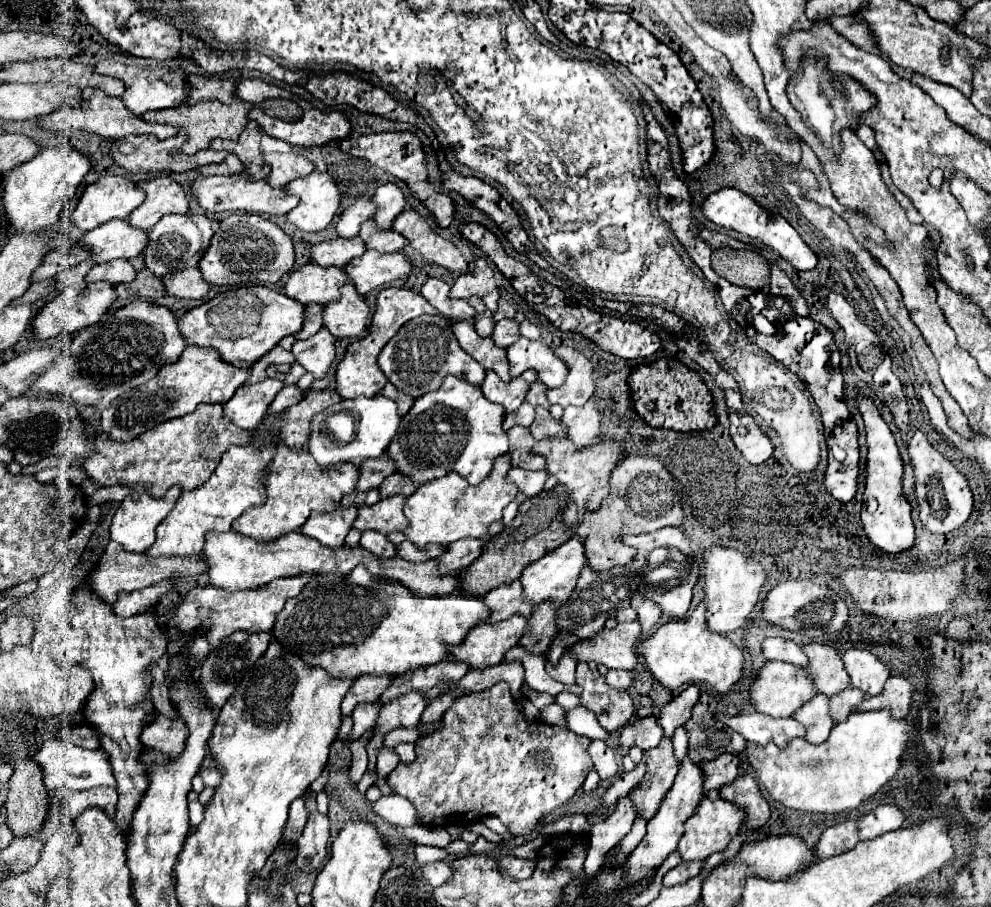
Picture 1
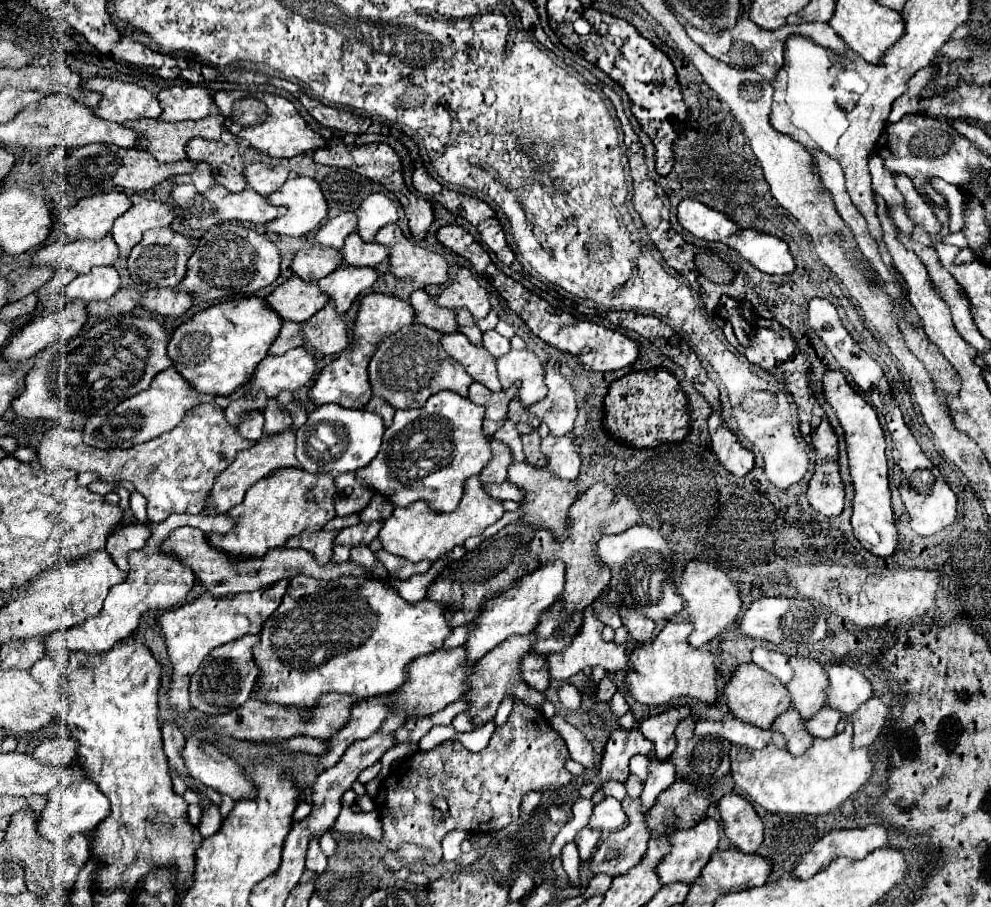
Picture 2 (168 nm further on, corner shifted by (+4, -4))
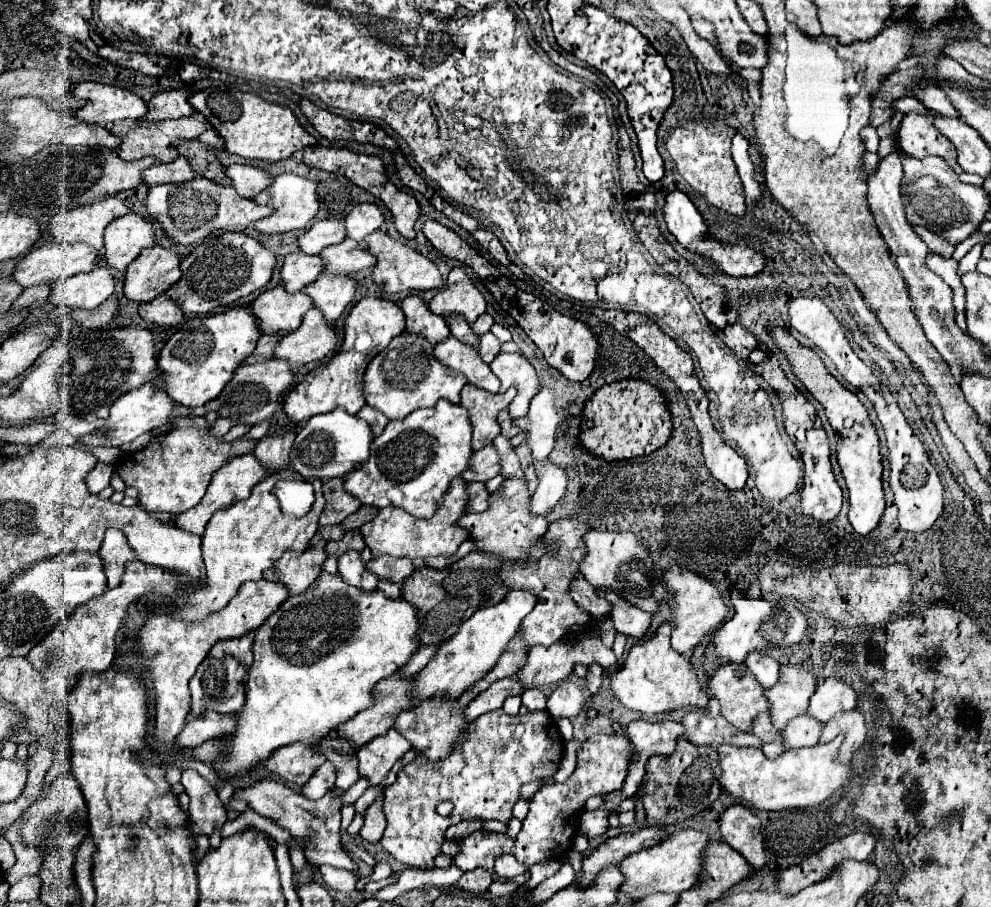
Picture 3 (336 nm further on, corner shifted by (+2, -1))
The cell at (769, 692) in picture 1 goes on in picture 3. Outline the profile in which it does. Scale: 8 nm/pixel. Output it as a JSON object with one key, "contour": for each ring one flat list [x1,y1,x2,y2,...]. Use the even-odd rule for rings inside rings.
{"contour":[[745,663,721,665,709,677,709,693,719,701,721,715,739,731,749,731,753,717,757,717,759,713,765,711,763,689,761,689,761,685,757,685,757,681,753,681,753,673,749,673,749,669,745,669]]}

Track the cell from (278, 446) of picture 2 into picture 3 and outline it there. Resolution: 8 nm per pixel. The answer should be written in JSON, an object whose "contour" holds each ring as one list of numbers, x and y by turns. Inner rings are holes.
{"contour":[[247,453,247,455,239,455,239,457,231,457,229,463,225,463,221,469,217,469,213,473,213,479,207,487,207,493,203,495,203,499,189,511,181,513,181,515,175,515,175,527,183,529,183,531,189,531,189,533,195,533,195,535,203,535,205,533,205,525,207,521,211,519,211,515,219,509,227,509,231,505,235,505,237,501,243,501,249,497,249,491,265,477,265,469,261,467,261,463,253,457,253,453]]}

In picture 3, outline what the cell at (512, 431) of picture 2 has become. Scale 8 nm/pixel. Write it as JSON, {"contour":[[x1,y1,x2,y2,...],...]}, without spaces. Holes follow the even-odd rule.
{"contour":[[497,435,497,437,493,439,493,447,495,447,497,453,499,453,501,475,503,475,505,479,509,479,509,477,523,479,523,471,521,471,521,465,519,465,519,457,515,455,509,439,503,437,503,435]]}

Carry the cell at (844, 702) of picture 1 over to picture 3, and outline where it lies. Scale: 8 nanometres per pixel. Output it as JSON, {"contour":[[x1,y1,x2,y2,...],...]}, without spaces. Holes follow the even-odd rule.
{"contour":[[799,715,787,723,781,731,781,743,785,749,799,749,799,747,813,747,819,741,821,723,813,721,809,715]]}

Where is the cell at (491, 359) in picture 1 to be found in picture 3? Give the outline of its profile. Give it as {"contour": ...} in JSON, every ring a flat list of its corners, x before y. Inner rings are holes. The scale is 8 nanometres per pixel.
{"contour":[[449,337,447,341,441,341,441,345,433,347,433,357,441,365,463,373,471,385,489,393,499,393,499,381,491,373,489,365,485,365,481,357,477,357,477,349,469,349,455,337]]}

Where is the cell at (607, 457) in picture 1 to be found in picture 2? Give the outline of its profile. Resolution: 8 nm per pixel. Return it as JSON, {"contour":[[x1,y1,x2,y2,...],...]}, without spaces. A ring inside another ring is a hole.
{"contour":[[515,462,509,466,509,480,525,490,525,500,523,500,523,508,525,508,525,516,521,518,523,522,529,522,537,528,547,528,553,532,553,536,557,540,567,540,569,536,569,508,571,504,579,498,577,492,577,480,563,480,559,476,555,476,553,472,549,472,547,468,535,468,531,464,523,462]]}

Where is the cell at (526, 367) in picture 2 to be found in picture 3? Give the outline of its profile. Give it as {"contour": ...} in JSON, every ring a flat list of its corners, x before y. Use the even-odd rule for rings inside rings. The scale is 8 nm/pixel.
{"contour":[[499,353,489,367,501,379,503,391,507,391,509,387,517,389,517,395,507,409,511,419,525,417,531,399,539,391,539,379,537,379,531,363,525,357,521,357,519,353]]}

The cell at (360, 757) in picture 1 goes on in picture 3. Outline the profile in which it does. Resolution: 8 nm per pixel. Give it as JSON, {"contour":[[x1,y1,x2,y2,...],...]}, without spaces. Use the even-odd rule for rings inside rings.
{"contour":[[263,779,263,781,255,783,253,787,247,787,247,789,235,793,237,799,245,799,253,811,257,811,263,817,273,819,277,825,285,827,293,837,307,839,309,847,305,847,305,855,313,865,333,865,339,869,347,869,355,877,359,877,357,875,359,867,353,863,353,859,341,847,341,833,339,833,341,795,343,795,343,791,335,787,335,789,327,791,325,797,321,797,317,801,309,801,301,793,295,793,287,785,277,783,273,779]]}

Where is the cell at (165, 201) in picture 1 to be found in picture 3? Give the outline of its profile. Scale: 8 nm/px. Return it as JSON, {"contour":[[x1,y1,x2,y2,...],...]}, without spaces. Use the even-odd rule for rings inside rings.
{"contour":[[127,213,105,229,103,259,109,267,125,271,127,265,137,259,145,247,153,245,153,233,153,221,135,213]]}

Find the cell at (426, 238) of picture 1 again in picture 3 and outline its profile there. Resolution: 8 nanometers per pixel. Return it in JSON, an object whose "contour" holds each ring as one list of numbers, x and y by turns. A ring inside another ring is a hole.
{"contour":[[377,231,371,233,369,237,365,237,367,243,367,251,371,255,375,255,377,263,373,267,371,279,375,281,375,285,379,285,385,293,401,293,401,291,429,291,429,289,441,289,443,281,439,275,437,265,427,259,425,255,413,251,411,247,393,241,385,231]]}

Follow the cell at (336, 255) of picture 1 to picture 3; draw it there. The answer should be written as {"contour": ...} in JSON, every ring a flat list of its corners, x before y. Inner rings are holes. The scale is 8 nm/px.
{"contour":[[291,253,285,257,281,267,281,283,287,293,297,293,305,285,313,283,317,275,323,271,323,263,317,257,307,257,305,253]]}

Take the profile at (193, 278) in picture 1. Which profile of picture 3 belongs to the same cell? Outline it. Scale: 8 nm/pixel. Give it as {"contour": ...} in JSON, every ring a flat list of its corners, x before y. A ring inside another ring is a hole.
{"contour":[[165,295,155,297,145,305,139,305,139,315,143,321,159,327,175,327,183,323,181,309,177,309,177,305,173,305,173,301,169,301,169,297]]}

